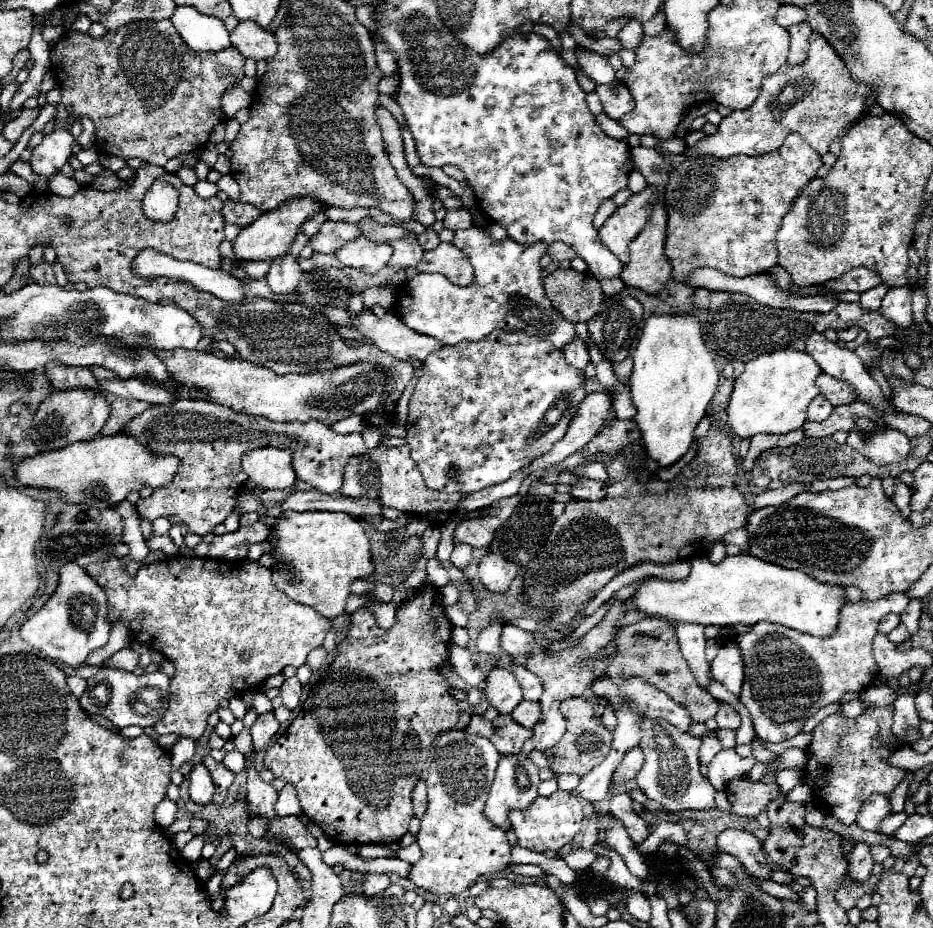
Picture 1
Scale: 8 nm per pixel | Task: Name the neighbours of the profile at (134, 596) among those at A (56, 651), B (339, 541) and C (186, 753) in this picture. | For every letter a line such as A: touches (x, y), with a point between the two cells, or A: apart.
A: touches (105, 597)
B: touches (296, 601)
C: touches (187, 737)

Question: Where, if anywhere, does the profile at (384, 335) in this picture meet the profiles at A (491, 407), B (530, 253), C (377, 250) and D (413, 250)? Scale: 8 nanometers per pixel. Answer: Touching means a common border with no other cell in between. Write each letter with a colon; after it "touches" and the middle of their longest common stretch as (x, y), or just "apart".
A: touches (432, 353)
B: touches (415, 329)
C: apart
D: apart

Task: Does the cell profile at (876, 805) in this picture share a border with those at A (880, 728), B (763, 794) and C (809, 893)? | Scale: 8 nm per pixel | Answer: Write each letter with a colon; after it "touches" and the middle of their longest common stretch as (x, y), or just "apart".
A: touches (865, 801)
B: apart
C: apart

